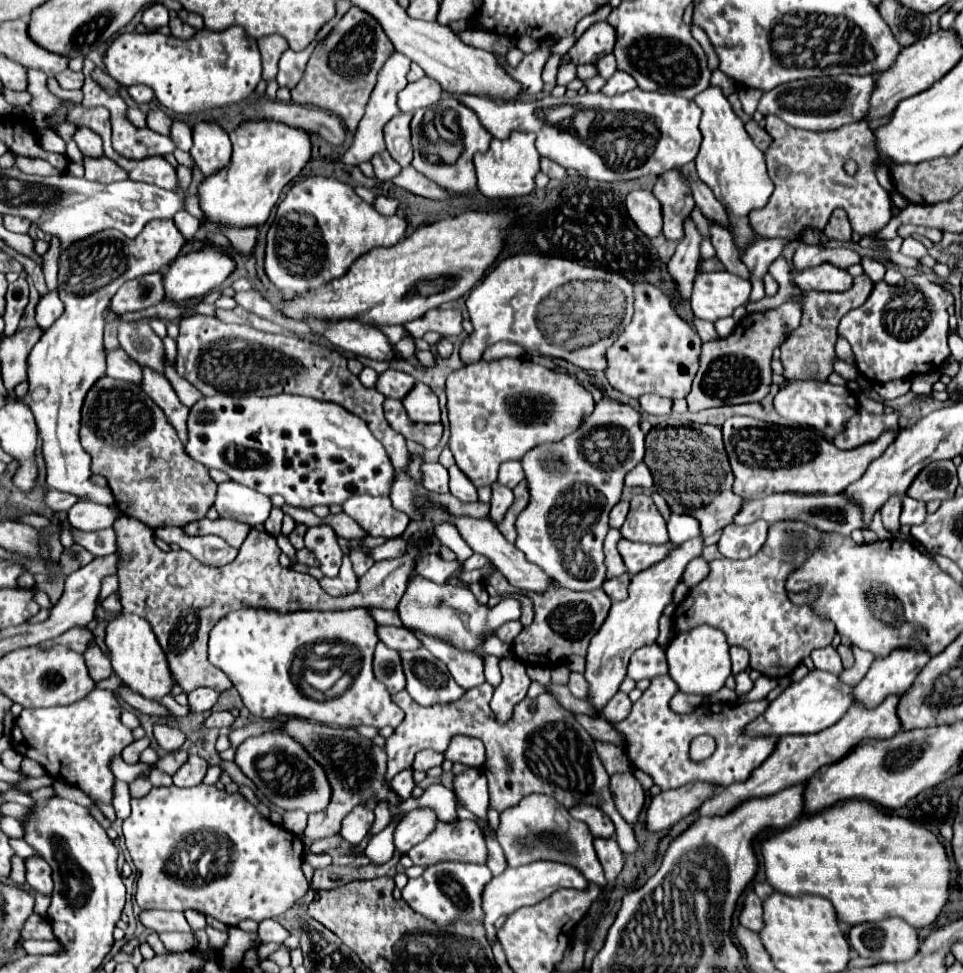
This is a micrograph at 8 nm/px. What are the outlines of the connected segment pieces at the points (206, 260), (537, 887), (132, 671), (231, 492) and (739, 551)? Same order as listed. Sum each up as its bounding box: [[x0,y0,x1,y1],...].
[[163,246,235,304],[483,860,589,945],[105,614,171,700],[215,482,271,526],[717,522,767,560]]

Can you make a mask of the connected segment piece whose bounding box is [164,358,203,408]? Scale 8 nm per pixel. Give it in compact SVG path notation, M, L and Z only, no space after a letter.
M165 358L165 369L164 369L165 377L173 384L173 388L175 388L175 392L177 392L177 396L179 396L179 400L185 404L185 406L193 406L203 394L193 386L193 384L189 384L185 378L181 378L181 376L177 376L177 372L175 369L169 364L168 360Z

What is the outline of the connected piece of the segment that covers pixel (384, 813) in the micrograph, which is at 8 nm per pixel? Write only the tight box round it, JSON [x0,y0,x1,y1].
[369,802,391,836]

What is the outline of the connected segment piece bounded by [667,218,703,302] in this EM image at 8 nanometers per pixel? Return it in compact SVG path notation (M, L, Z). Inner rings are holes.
M687 218L683 224L685 236L679 242L673 258L667 264L667 272L671 276L671 280L677 284L679 296L683 302L689 302L691 298L691 290L693 290L693 282L697 276L697 262L699 262L699 244L701 244L701 234L697 224Z

